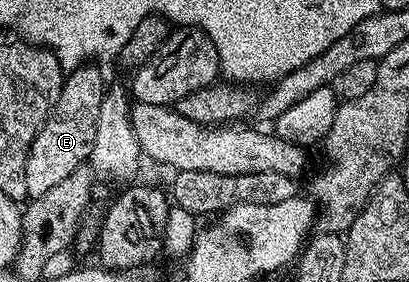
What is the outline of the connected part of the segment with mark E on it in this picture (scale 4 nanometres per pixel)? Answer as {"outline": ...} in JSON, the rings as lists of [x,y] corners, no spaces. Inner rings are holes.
{"outline":[[[85,65],[77,71],[67,72],[58,101],[28,150],[26,189],[32,199],[42,197],[54,189],[54,185],[66,181],[74,169],[85,166],[92,158],[94,133],[98,133],[98,109],[106,90],[104,75],[96,67],[99,66]]]}

